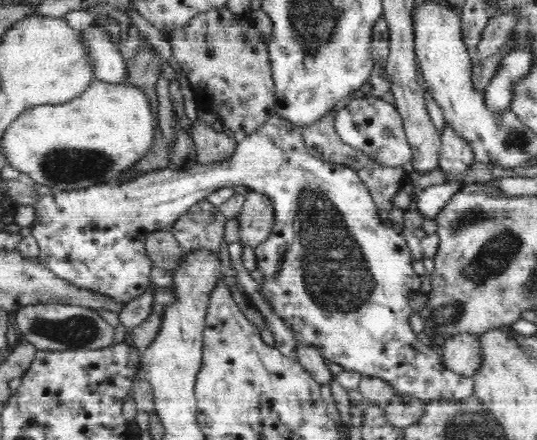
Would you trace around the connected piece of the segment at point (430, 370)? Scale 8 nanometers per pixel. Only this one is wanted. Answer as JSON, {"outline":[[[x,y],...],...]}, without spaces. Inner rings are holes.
{"outline":[[[272,116],[258,131],[247,135],[241,135],[235,151],[232,156],[224,162],[216,162],[214,164],[192,166],[182,170],[166,167],[156,169],[148,173],[144,173],[128,182],[119,183],[108,182],[106,184],[90,185],[88,188],[80,190],[56,191],[43,195],[37,199],[34,204],[36,209],[36,220],[31,226],[31,235],[36,239],[39,246],[39,255],[37,256],[40,265],[46,267],[48,272],[56,274],[70,285],[76,285],[77,288],[88,289],[88,292],[100,293],[100,296],[112,298],[112,301],[118,301],[126,304],[139,296],[142,296],[148,285],[151,282],[150,268],[153,266],[151,258],[147,255],[147,250],[144,246],[148,233],[159,232],[159,230],[171,230],[173,222],[179,219],[181,214],[184,214],[194,203],[203,202],[204,199],[212,194],[215,190],[224,187],[247,186],[252,191],[265,194],[271,201],[275,210],[275,223],[273,224],[272,234],[268,240],[254,246],[255,255],[258,256],[258,268],[264,272],[264,282],[262,282],[262,290],[266,294],[266,298],[270,300],[270,304],[274,306],[274,310],[280,314],[280,318],[284,322],[290,324],[290,328],[296,332],[295,338],[300,340],[304,346],[316,346],[321,350],[322,358],[330,360],[330,363],[342,364],[344,370],[356,372],[362,376],[381,378],[388,382],[397,395],[408,394],[409,397],[420,398],[420,401],[428,402],[433,399],[455,399],[460,401],[464,398],[471,398],[475,395],[475,387],[472,377],[462,377],[456,375],[452,370],[448,370],[443,366],[441,356],[434,351],[431,346],[425,346],[417,338],[416,328],[412,324],[412,309],[410,307],[410,292],[419,292],[425,287],[426,277],[418,275],[412,267],[413,257],[408,249],[406,239],[402,233],[386,226],[384,221],[378,216],[378,209],[374,204],[372,195],[366,189],[366,185],[358,176],[358,173],[346,165],[330,163],[313,157],[306,148],[305,140],[303,139],[302,128],[293,125],[292,122],[285,121],[280,116]]]}

